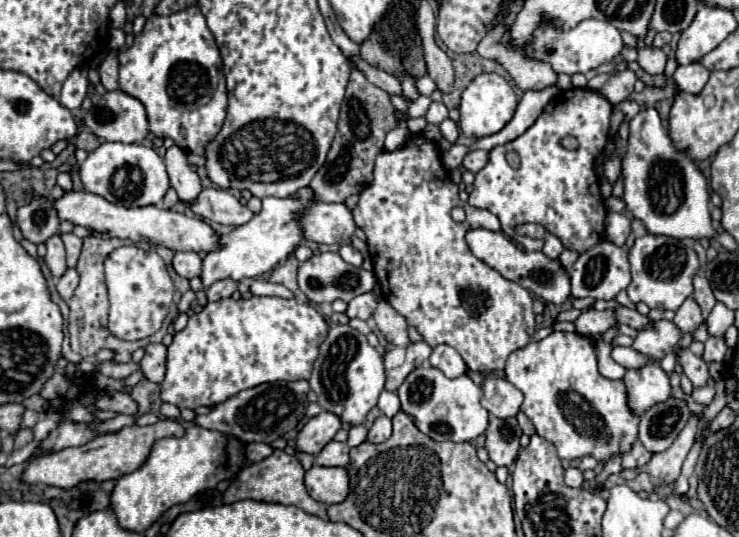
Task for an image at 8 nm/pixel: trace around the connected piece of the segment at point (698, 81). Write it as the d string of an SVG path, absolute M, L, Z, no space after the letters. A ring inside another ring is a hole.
M699 62L687 64L687 66L677 66L677 70L673 74L673 82L677 84L677 88L683 92L691 92L691 94L701 92L701 88L707 84L707 80L709 80L709 70Z

